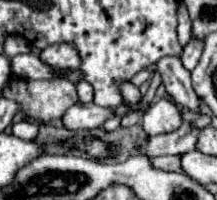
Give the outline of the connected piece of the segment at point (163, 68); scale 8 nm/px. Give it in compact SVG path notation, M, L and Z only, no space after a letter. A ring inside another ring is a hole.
M164 57L156 63L156 71L162 75L162 83L166 85L166 93L174 103L200 113L200 97L196 95L190 83L190 71L184 69L180 57Z

